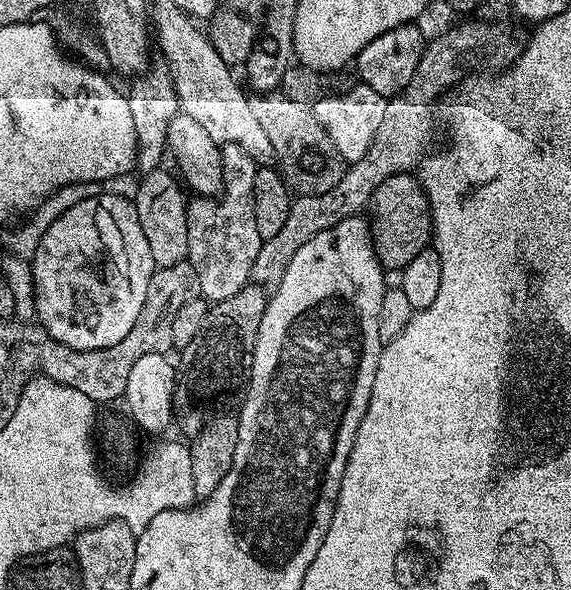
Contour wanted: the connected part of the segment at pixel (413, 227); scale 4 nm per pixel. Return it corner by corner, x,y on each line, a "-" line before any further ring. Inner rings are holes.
405,173
386,177
378,189
374,189
370,204
370,230
372,233
372,246
376,249
376,258
381,267
389,272
396,273
418,253
429,250
432,237
432,214
428,208
428,198
424,186
420,184
415,174

